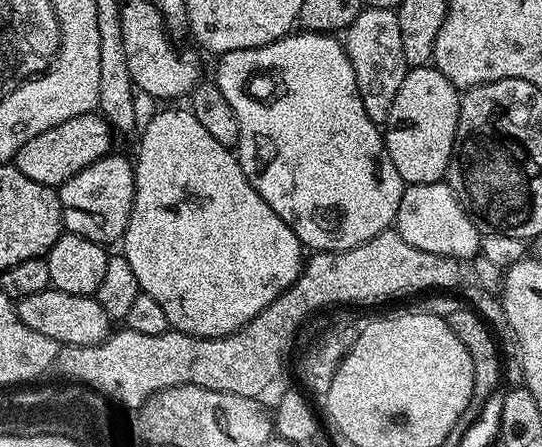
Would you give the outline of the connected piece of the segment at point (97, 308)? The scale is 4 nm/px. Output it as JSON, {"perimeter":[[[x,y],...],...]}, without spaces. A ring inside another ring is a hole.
{"perimeter":[[[56,289],[26,295],[16,304],[17,316],[23,323],[51,337],[59,345],[70,343],[70,348],[96,347],[111,334],[111,320],[101,303],[92,295],[72,295]]]}

